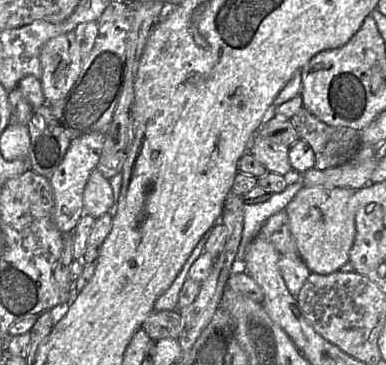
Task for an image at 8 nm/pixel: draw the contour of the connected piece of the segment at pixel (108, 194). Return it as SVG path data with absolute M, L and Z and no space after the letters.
M95 168L86 183L83 192L84 214L95 219L106 213L112 213L114 207L113 190L110 181Z

